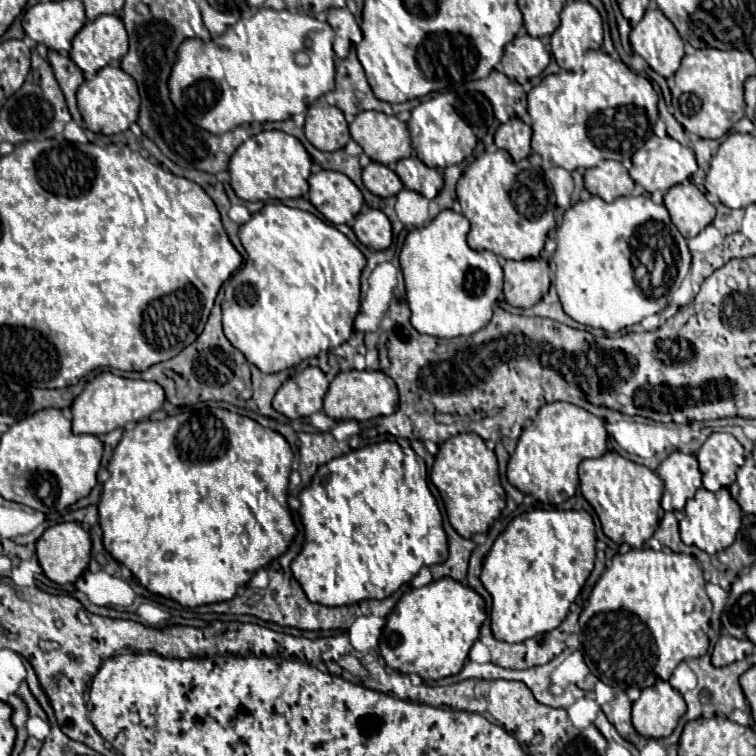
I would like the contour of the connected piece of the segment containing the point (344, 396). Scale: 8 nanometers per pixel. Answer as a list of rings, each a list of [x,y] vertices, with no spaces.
[[[350,370],[350,372],[340,372],[330,388],[328,394],[324,396],[324,412],[334,418],[334,420],[342,420],[342,418],[350,418],[350,420],[370,420],[376,416],[388,416],[396,410],[398,406],[398,388],[394,384],[394,380],[390,376],[386,376],[384,372],[358,372],[358,370]]]

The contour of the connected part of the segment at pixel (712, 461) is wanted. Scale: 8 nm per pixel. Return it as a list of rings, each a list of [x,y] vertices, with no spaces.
[[[714,432],[696,452],[703,487],[718,492],[734,484],[736,472],[745,463],[746,456],[743,446],[732,434]]]

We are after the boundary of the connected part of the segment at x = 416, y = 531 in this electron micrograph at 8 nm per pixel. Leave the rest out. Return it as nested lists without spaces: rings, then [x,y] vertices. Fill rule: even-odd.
[[[386,440],[350,450],[320,466],[312,484],[298,498],[306,540],[290,568],[308,600],[316,604],[348,606],[362,600],[384,600],[402,584],[408,584],[422,566],[442,564],[448,558],[442,514],[428,488],[426,464],[411,447],[402,448],[398,442]]]

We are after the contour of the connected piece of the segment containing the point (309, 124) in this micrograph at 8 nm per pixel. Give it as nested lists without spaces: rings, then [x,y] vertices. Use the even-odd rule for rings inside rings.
[[[310,106],[306,112],[304,132],[310,144],[314,148],[320,148],[322,152],[340,150],[350,140],[344,114],[336,106],[324,106],[324,108]]]

